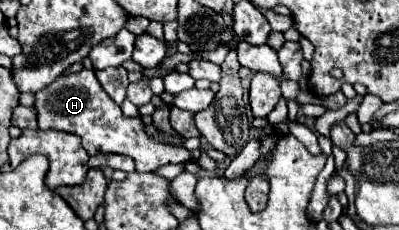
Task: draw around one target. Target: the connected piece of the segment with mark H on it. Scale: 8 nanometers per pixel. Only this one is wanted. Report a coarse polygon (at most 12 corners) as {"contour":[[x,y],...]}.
{"contour":[[94,69],[36,93],[40,129],[82,137],[88,155],[120,153],[136,171],[188,163],[186,147],[152,143]]}

